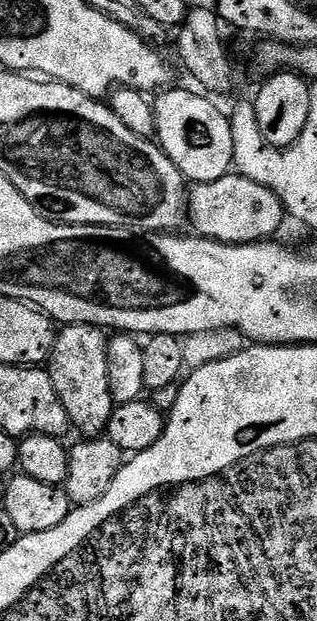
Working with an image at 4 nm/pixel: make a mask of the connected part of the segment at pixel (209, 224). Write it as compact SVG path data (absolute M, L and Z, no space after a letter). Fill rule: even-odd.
M236 172L224 174L214 182L196 183L187 194L187 218L200 237L232 246L272 239L276 235L273 233L287 222L285 205L271 188Z

